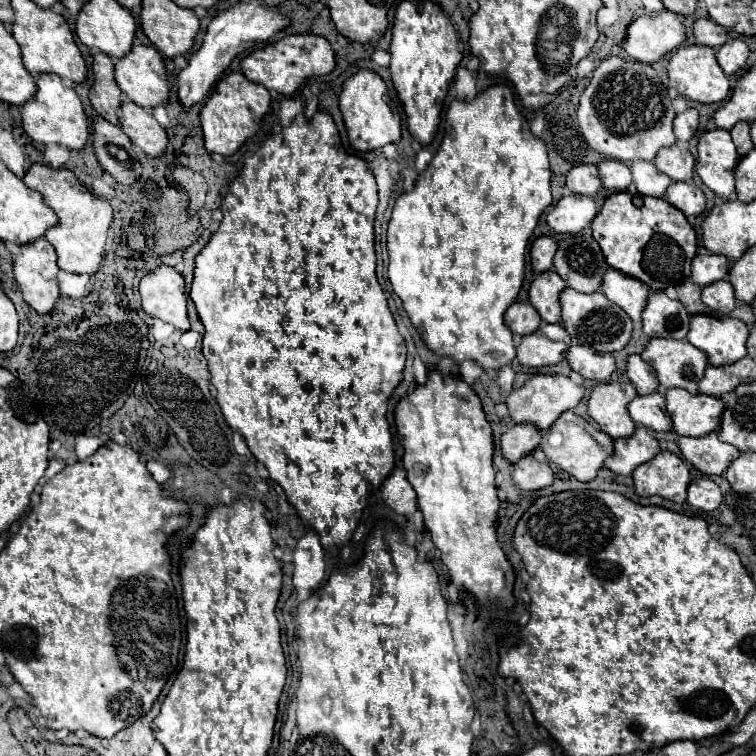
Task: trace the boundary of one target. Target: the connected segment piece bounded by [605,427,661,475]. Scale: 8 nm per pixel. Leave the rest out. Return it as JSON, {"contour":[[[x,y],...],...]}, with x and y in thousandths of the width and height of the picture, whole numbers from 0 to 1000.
{"contour":[[[843,565],[835,578],[813,581],[811,586],[813,599],[800,610],[800,618],[816,628],[835,628],[840,618],[861,610],[874,594],[866,575],[853,565]]]}

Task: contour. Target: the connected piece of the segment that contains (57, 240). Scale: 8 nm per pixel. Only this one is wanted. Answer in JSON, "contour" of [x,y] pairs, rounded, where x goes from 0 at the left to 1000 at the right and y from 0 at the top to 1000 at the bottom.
{"contour":[[[46,216],[33,229],[30,239],[41,250],[52,253],[60,263],[60,271],[67,274],[78,287],[78,298],[60,308],[60,316],[73,327],[78,337],[78,353],[89,361],[126,364],[136,345],[142,303],[149,292],[149,276],[144,266],[126,261],[120,253],[115,253],[112,245],[107,245],[104,237],[89,224],[67,224],[65,218]]]}

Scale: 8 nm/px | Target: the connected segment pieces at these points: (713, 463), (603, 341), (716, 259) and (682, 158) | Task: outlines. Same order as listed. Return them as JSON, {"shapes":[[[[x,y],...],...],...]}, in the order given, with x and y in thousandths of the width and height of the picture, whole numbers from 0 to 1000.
{"shapes":[[[[938,573],[933,578],[898,578],[896,583],[901,602],[930,628],[956,628],[970,607],[980,599],[964,589],[951,583],[948,573]]],[[[750,380],[742,388],[742,406],[745,406],[745,433],[755,443],[758,456],[779,456],[792,467],[800,464],[811,467],[811,464],[821,464],[835,448],[837,427],[832,417],[811,398],[806,398],[795,385],[774,390]]],[[[927,335],[917,343],[914,348],[914,369],[933,380],[938,374],[954,372],[962,366],[967,356],[967,343],[962,343],[959,337],[946,337],[946,335]]],[[[890,192],[872,200],[872,205],[866,208],[866,221],[888,234],[888,239],[911,239],[917,237],[919,210],[914,202],[903,202],[896,192]]]]}

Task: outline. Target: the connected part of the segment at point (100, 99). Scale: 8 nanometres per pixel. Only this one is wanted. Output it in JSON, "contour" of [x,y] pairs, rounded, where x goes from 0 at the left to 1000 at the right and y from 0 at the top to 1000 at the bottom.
{"contour":[[[128,70],[123,75],[126,112],[118,120],[118,131],[123,144],[136,157],[142,157],[149,165],[157,165],[163,126],[160,126],[160,118],[155,115],[155,107],[149,104],[149,89],[152,89],[152,81],[147,75],[136,70]]]}

